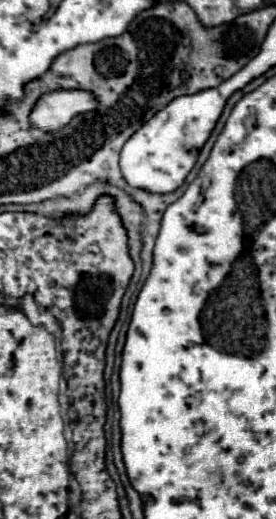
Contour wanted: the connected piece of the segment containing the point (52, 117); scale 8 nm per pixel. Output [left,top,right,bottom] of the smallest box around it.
[30,91,96,133]

